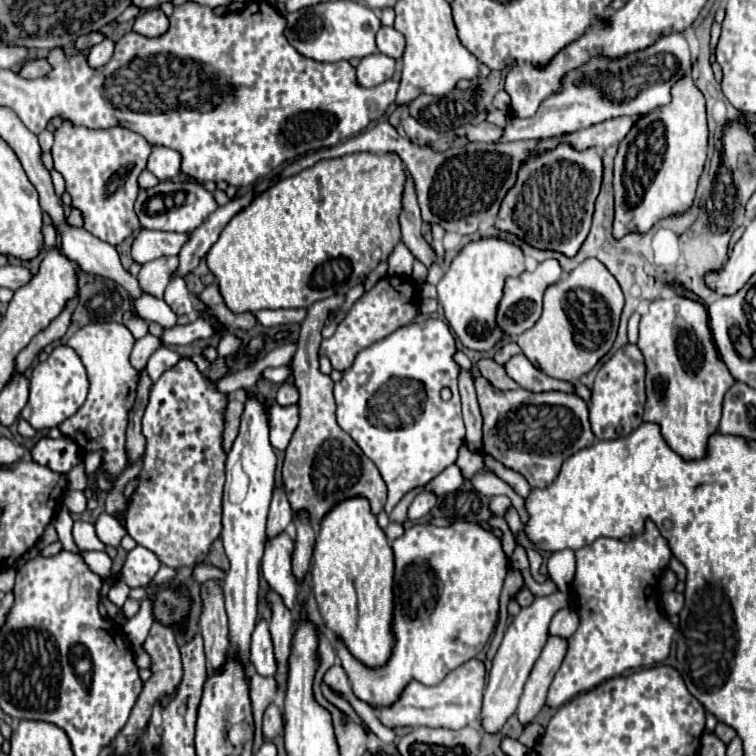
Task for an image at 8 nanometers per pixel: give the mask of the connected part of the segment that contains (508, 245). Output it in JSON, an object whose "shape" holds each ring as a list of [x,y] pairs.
{"shape":[[[498,236],[468,242],[454,256],[448,272],[438,282],[436,288],[438,288],[438,300],[444,308],[446,320],[466,348],[486,352],[492,350],[494,344],[504,336],[494,322],[496,308],[502,298],[504,280],[508,276],[518,276],[524,270],[526,268],[524,268],[522,248]]]}

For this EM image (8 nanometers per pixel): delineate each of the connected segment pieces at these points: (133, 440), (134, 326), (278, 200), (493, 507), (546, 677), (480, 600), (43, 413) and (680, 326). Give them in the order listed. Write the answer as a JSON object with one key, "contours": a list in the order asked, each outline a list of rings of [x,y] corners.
{"contours":[[[[146,370],[140,374],[140,382],[138,382],[138,396],[134,402],[134,408],[130,410],[128,416],[128,430],[126,430],[126,446],[128,446],[128,466],[136,464],[144,452],[144,436],[140,432],[140,420],[144,414],[144,408],[148,404],[148,392],[150,392],[150,378],[146,374]]],[[[130,312],[124,314],[124,324],[128,326],[128,330],[132,332],[134,338],[142,338],[148,332],[148,322],[142,320],[142,318],[134,318]]],[[[354,152],[320,160],[296,176],[276,182],[248,208],[238,212],[210,248],[206,260],[214,272],[226,306],[236,312],[264,308],[308,308],[318,300],[346,294],[394,252],[402,240],[398,214],[402,206],[406,168],[398,154]]],[[[492,496],[490,498],[490,512],[496,516],[504,516],[510,506],[512,506],[512,502],[508,496]]],[[[550,636],[540,658],[536,660],[530,678],[524,686],[524,692],[520,696],[518,704],[518,718],[522,724],[528,724],[534,720],[534,716],[544,708],[546,704],[546,692],[548,686],[560,668],[560,662],[564,660],[564,650],[568,650],[568,640],[564,636]]],[[[454,522],[450,526],[430,526],[416,524],[404,532],[404,536],[392,542],[394,550],[394,616],[392,616],[392,636],[394,646],[388,662],[380,670],[364,666],[358,658],[352,658],[350,650],[336,638],[336,656],[346,670],[354,694],[374,706],[390,706],[398,700],[400,692],[410,680],[422,684],[438,684],[448,672],[462,666],[464,662],[476,658],[488,644],[490,634],[498,620],[498,598],[502,582],[508,574],[508,558],[502,550],[502,540],[492,532],[484,530],[476,522]]],[[[66,344],[56,346],[48,360],[40,362],[30,376],[30,400],[22,410],[22,418],[30,422],[36,430],[46,430],[60,426],[66,418],[76,414],[80,406],[84,404],[84,398],[88,394],[88,374],[84,370],[84,364],[80,362],[80,356]]],[[[684,296],[652,300],[640,320],[638,348],[648,368],[644,420],[660,424],[664,440],[682,458],[696,460],[706,456],[706,440],[716,432],[724,394],[734,384],[712,342],[706,308]]]]}

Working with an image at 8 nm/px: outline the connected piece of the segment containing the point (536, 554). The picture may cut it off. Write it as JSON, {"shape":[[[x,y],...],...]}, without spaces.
{"shape":[[[530,548],[526,551],[529,564],[530,564],[530,573],[535,581],[539,583],[545,582],[549,578],[545,578],[543,575],[540,574],[539,568],[542,564],[542,556],[540,552],[535,548]]]}

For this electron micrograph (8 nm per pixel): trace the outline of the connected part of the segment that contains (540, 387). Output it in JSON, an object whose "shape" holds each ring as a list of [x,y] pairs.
{"shape":[[[524,354],[512,356],[504,364],[504,368],[506,368],[506,372],[508,372],[508,376],[512,380],[516,380],[522,388],[526,388],[530,392],[548,392],[548,390],[574,392],[572,382],[564,382],[564,380],[556,380],[556,378],[546,376],[544,372],[540,372],[538,368],[534,368]]]}

